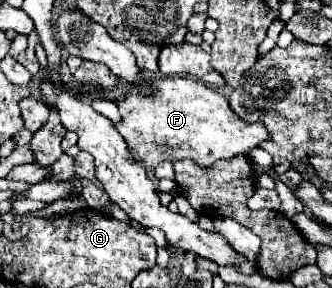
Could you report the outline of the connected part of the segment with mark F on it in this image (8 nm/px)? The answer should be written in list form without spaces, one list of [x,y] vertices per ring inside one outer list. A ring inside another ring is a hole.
[[[166,77],[166,79],[154,81],[150,93],[128,95],[126,99],[118,101],[116,105],[124,117],[116,125],[116,129],[124,137],[134,159],[142,161],[142,165],[146,165],[146,169],[154,169],[162,161],[178,161],[178,159],[194,159],[194,161],[198,161],[198,165],[210,165],[218,159],[232,159],[236,155],[250,157],[252,149],[260,147],[262,141],[270,139],[270,131],[266,129],[266,125],[262,121],[248,123],[248,121],[240,119],[230,109],[228,99],[224,95],[220,95],[218,91],[214,91],[198,81],[186,79],[186,77]]]

